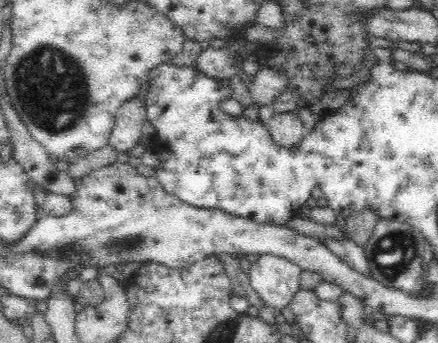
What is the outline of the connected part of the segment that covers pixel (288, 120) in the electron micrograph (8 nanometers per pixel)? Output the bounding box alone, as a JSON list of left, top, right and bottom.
[264,112,307,147]

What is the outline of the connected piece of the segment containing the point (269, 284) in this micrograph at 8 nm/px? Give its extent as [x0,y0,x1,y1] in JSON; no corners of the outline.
[249,254,302,313]

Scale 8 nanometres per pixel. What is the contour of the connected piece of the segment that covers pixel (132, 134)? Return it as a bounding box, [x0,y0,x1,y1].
[109,96,146,154]

